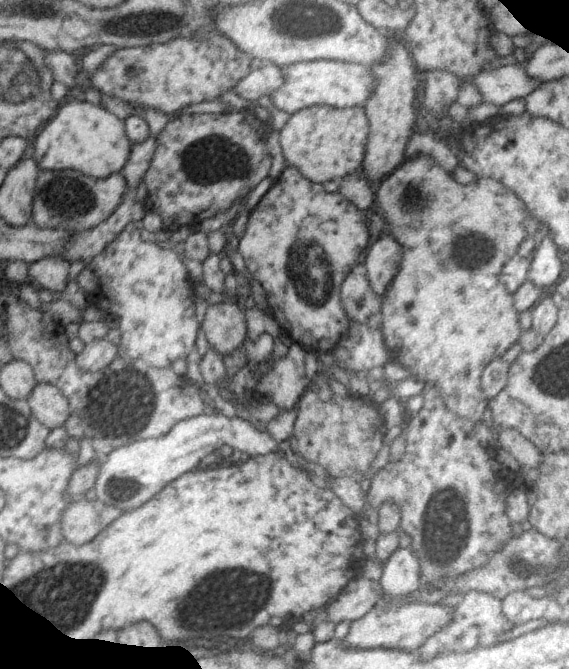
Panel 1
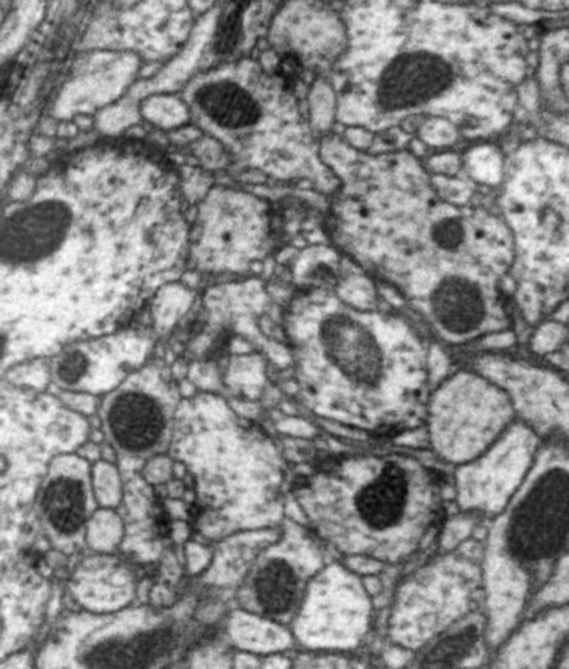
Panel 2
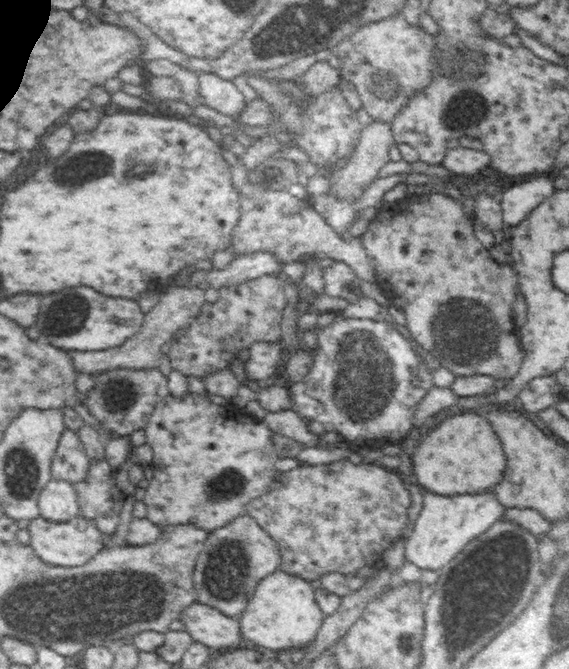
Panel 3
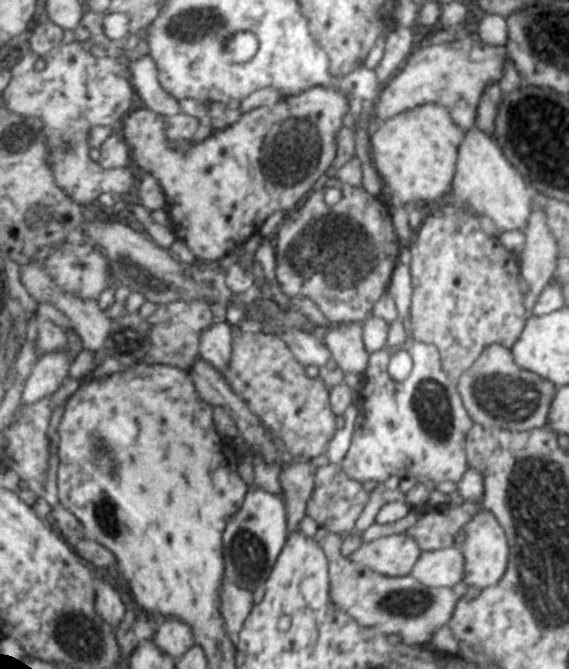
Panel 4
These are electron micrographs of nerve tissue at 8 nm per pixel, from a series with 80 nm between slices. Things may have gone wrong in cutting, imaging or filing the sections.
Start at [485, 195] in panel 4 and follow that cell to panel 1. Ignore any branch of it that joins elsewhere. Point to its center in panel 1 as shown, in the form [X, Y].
[325, 81]

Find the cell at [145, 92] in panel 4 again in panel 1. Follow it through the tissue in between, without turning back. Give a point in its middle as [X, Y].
[547, 266]

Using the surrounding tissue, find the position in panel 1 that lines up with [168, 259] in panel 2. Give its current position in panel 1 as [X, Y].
[286, 468]

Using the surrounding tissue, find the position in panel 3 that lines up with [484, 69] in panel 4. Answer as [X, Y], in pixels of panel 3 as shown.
[547, 516]

